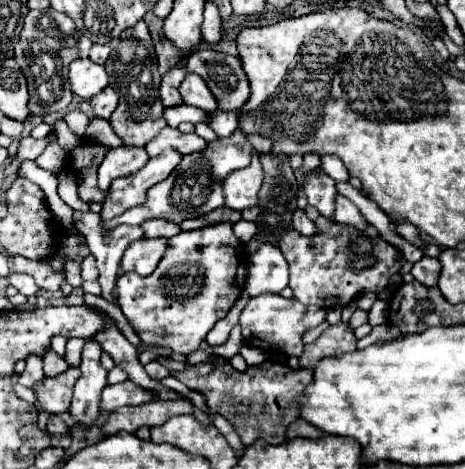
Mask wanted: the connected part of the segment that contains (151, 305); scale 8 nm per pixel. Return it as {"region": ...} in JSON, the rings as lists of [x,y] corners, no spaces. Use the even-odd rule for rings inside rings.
{"region":[[[218,223],[196,231],[182,231],[168,239],[166,253],[148,277],[122,273],[116,281],[116,299],[140,335],[144,347],[170,347],[174,353],[190,355],[200,349],[206,333],[226,317],[238,299],[246,279],[246,255],[230,223]]]}

